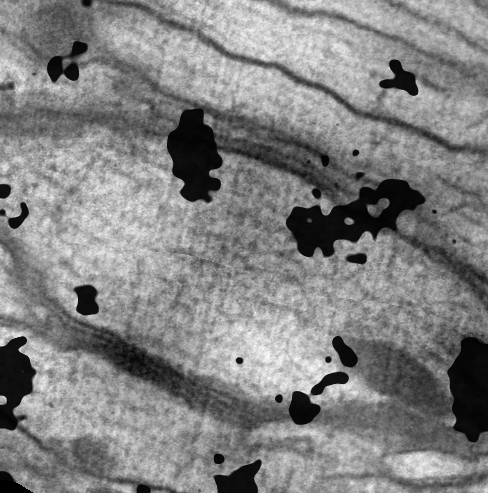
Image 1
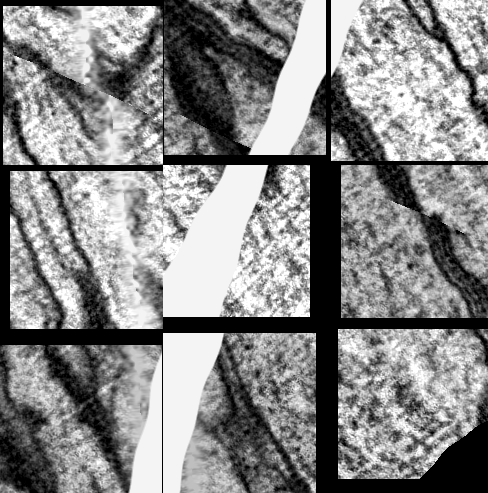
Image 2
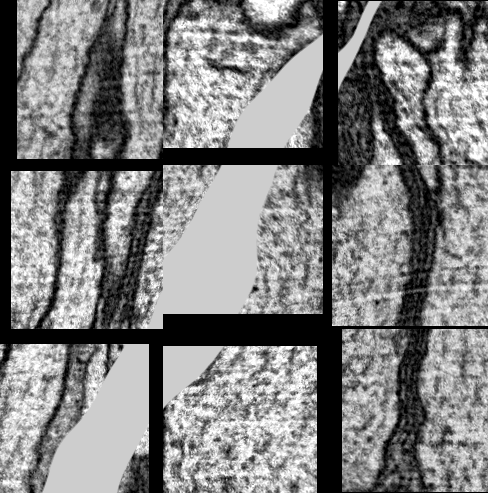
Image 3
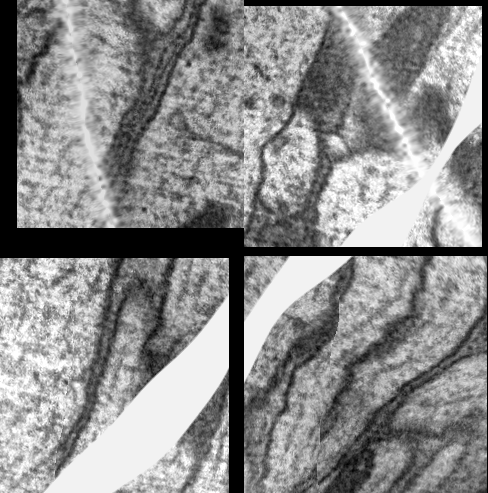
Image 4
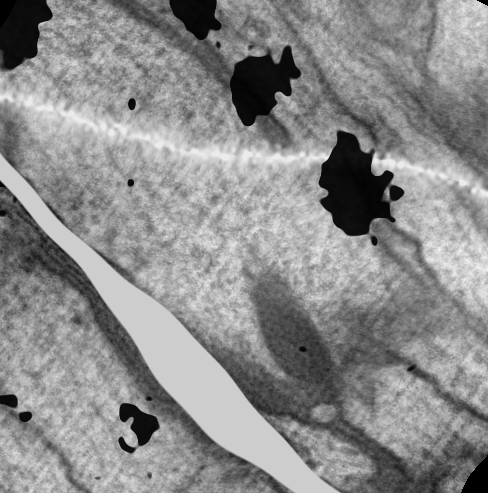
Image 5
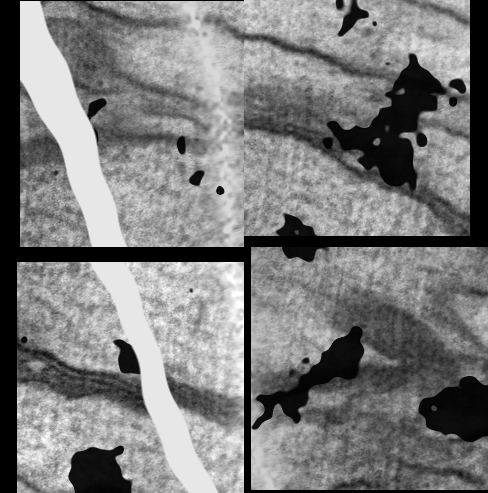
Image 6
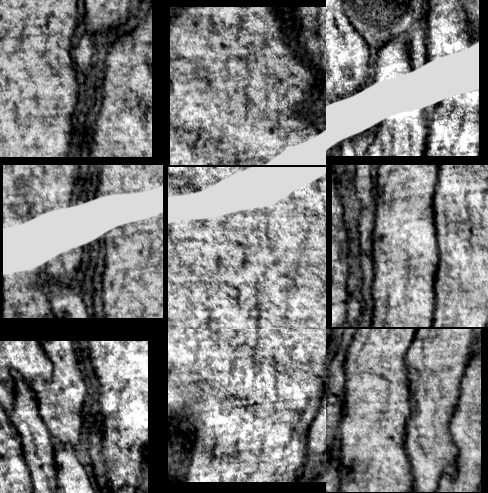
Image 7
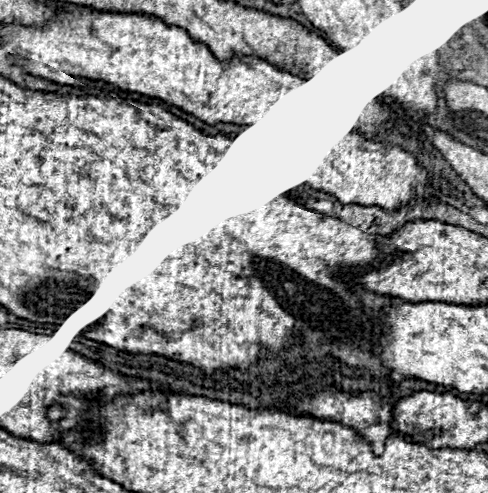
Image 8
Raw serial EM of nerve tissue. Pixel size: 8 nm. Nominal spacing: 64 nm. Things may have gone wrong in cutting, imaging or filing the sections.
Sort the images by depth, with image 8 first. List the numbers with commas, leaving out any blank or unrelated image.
8, 4, 5, 2, 3, 6, 1, 7

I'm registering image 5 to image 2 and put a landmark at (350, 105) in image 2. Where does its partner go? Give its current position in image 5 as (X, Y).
(173, 426)

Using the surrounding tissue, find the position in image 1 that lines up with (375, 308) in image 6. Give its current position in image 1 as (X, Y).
(370, 342)

